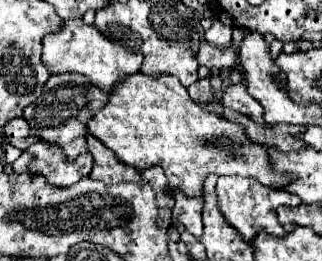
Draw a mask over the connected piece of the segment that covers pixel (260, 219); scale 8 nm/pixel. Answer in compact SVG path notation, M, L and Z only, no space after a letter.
M220 176L218 186L216 186L216 194L218 194L220 210L226 218L226 222L230 226L234 226L242 234L242 240L248 244L254 240L254 234L258 234L260 230L266 230L268 234L274 234L274 236L286 234L276 218L276 208L300 204L298 196L292 196L292 194L280 192L280 190L272 190L268 186L262 186L254 178L242 178L242 176Z

